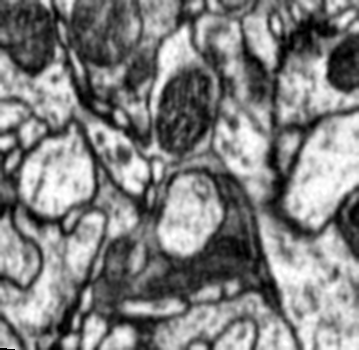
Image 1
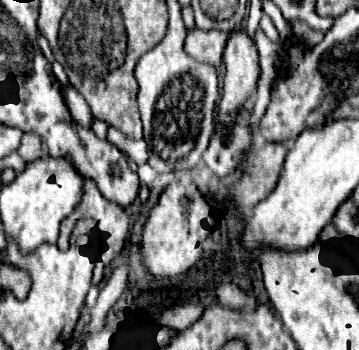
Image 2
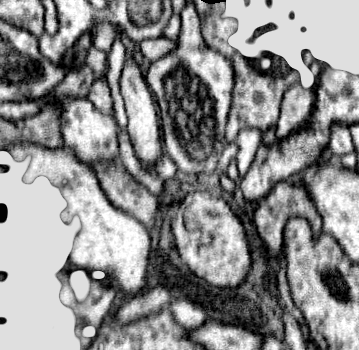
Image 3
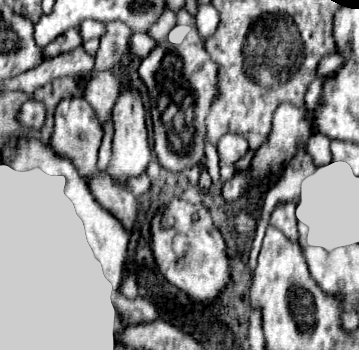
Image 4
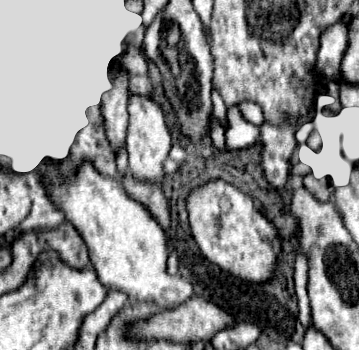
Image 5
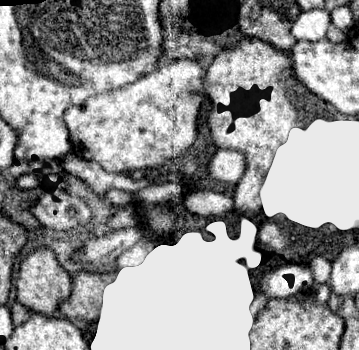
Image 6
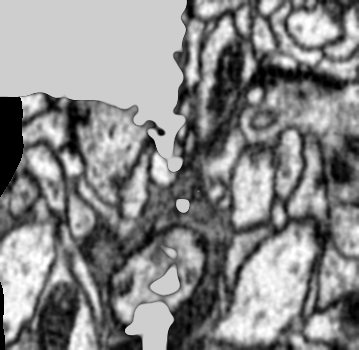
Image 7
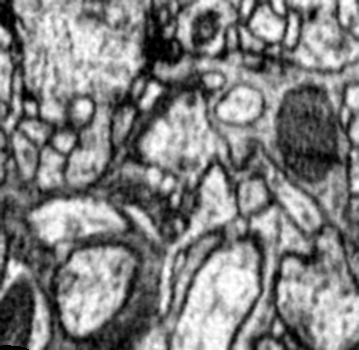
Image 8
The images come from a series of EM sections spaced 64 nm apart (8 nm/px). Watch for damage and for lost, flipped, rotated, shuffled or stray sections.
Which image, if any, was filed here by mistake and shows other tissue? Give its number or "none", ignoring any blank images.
6

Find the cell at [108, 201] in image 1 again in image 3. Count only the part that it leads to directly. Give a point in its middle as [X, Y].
[286, 201]

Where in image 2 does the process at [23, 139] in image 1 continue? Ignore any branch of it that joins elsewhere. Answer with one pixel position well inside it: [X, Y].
[29, 149]

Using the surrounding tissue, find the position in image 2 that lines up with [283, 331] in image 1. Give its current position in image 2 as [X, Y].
[281, 338]

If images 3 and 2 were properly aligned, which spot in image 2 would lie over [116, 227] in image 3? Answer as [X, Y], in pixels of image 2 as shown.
[261, 219]

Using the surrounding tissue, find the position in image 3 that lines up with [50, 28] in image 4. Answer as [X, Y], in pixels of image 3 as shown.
[52, 45]

